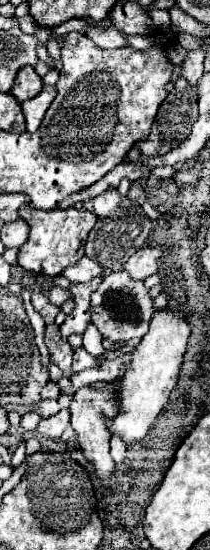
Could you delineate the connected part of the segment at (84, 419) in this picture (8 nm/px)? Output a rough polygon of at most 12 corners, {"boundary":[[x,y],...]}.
{"boundary":[[116,382],[74,392],[70,426],[102,484],[114,474],[104,416],[116,416]]}

